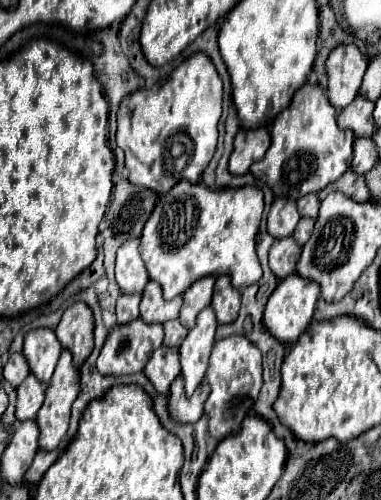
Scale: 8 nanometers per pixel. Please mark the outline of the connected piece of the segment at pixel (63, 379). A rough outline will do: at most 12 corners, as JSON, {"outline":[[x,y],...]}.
{"outline":[[61,353],[37,413],[39,449],[53,451],[69,429],[79,371]]}

